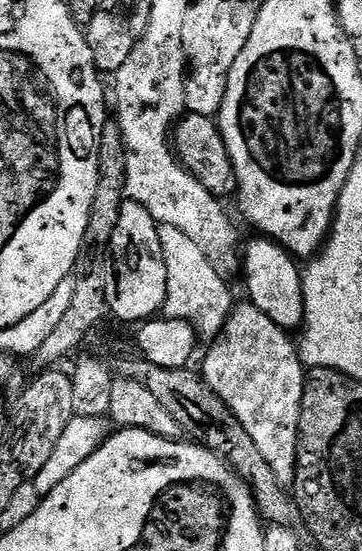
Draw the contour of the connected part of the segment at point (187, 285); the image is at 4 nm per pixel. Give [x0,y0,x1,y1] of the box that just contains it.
[159,225,235,339]

